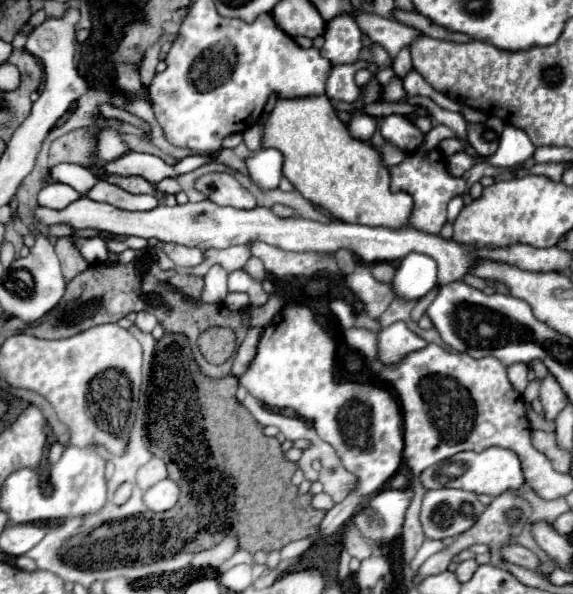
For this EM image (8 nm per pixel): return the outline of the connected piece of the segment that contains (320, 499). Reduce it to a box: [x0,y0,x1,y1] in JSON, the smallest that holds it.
[312,494,336,510]

